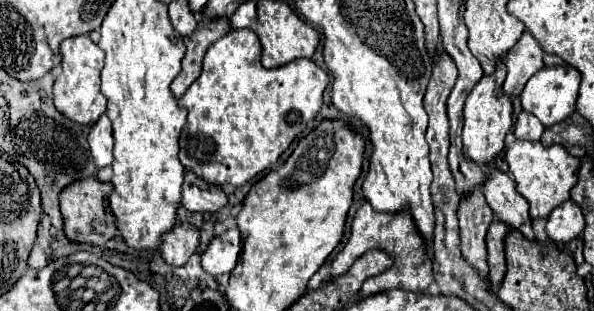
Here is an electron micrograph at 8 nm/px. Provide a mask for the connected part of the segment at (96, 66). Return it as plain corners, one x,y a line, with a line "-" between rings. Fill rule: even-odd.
78,35
64,39
60,45
60,53
62,53
62,75
56,77
54,81
54,105
68,119
82,125
94,125
108,105
106,95
100,91
100,71
104,67
104,51
88,35

